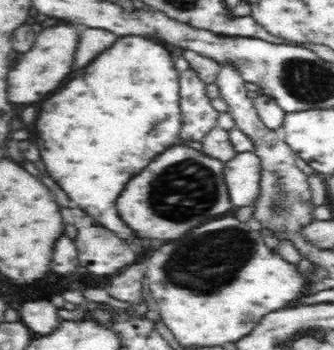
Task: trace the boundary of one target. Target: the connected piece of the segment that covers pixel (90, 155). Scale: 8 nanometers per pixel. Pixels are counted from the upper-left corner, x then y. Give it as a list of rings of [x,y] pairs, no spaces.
[[[140,34],[120,36],[74,80],[56,90],[36,120],[36,144],[50,176],[82,210],[136,248],[146,249],[150,240],[122,224],[114,200],[132,176],[169,146],[181,143],[179,74],[172,52],[161,40]]]

